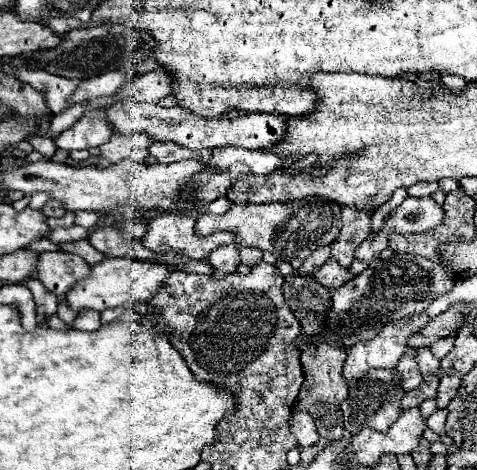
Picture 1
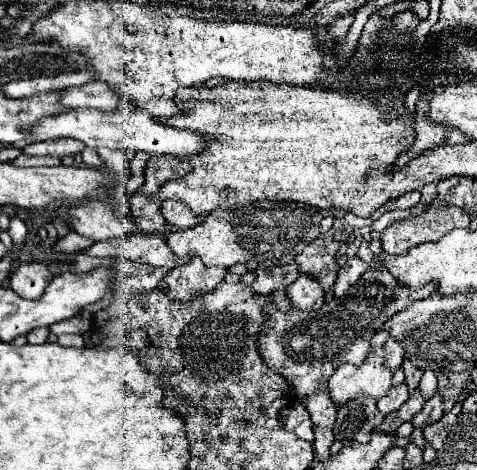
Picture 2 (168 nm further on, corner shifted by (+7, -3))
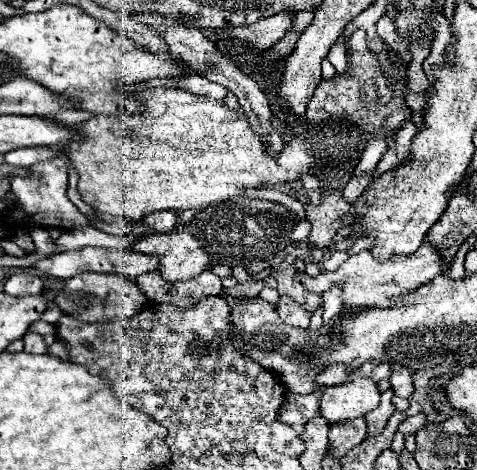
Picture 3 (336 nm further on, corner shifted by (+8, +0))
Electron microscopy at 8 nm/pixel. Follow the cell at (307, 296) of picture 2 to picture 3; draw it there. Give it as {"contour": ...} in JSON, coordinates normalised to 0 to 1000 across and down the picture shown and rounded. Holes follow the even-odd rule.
{"contour":[[[591,630],[579,660],[600,689],[612,689],[621,698],[646,698],[650,677],[654,677],[654,668],[637,664],[637,651],[621,647],[621,638],[612,638],[608,630]]]}

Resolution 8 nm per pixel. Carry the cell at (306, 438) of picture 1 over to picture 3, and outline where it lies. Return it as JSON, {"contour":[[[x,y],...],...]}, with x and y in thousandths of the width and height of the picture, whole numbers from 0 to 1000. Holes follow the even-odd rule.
{"contour":[[[604,834],[583,872],[583,894],[604,902],[608,911],[616,911],[625,923],[633,923],[642,898],[667,877],[667,860],[671,860],[667,834],[646,838],[646,843]]]}

